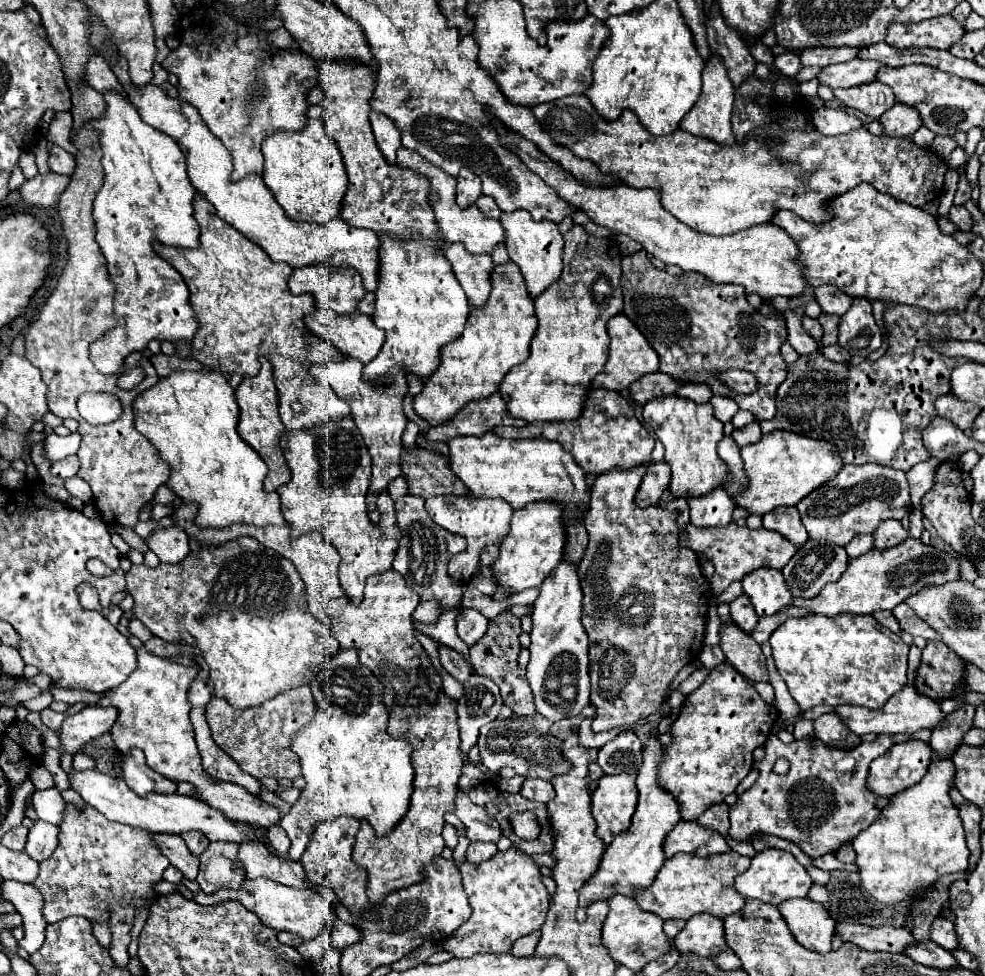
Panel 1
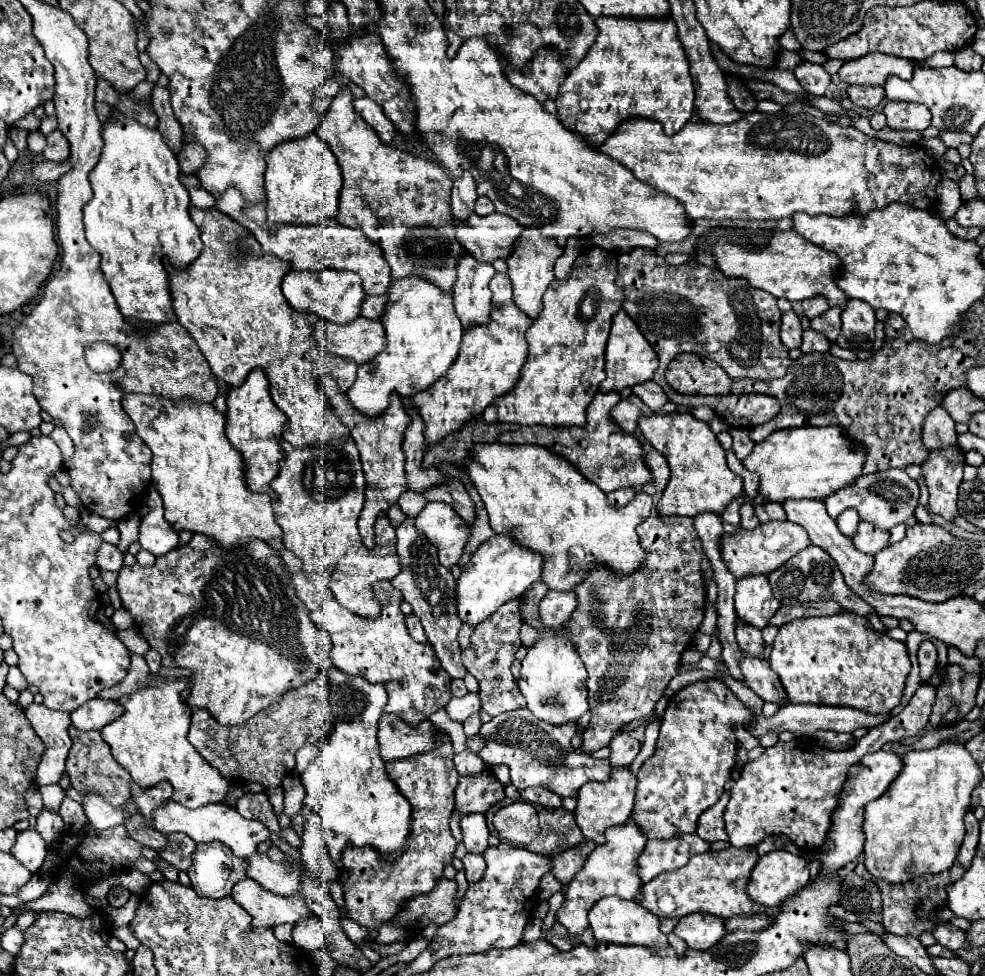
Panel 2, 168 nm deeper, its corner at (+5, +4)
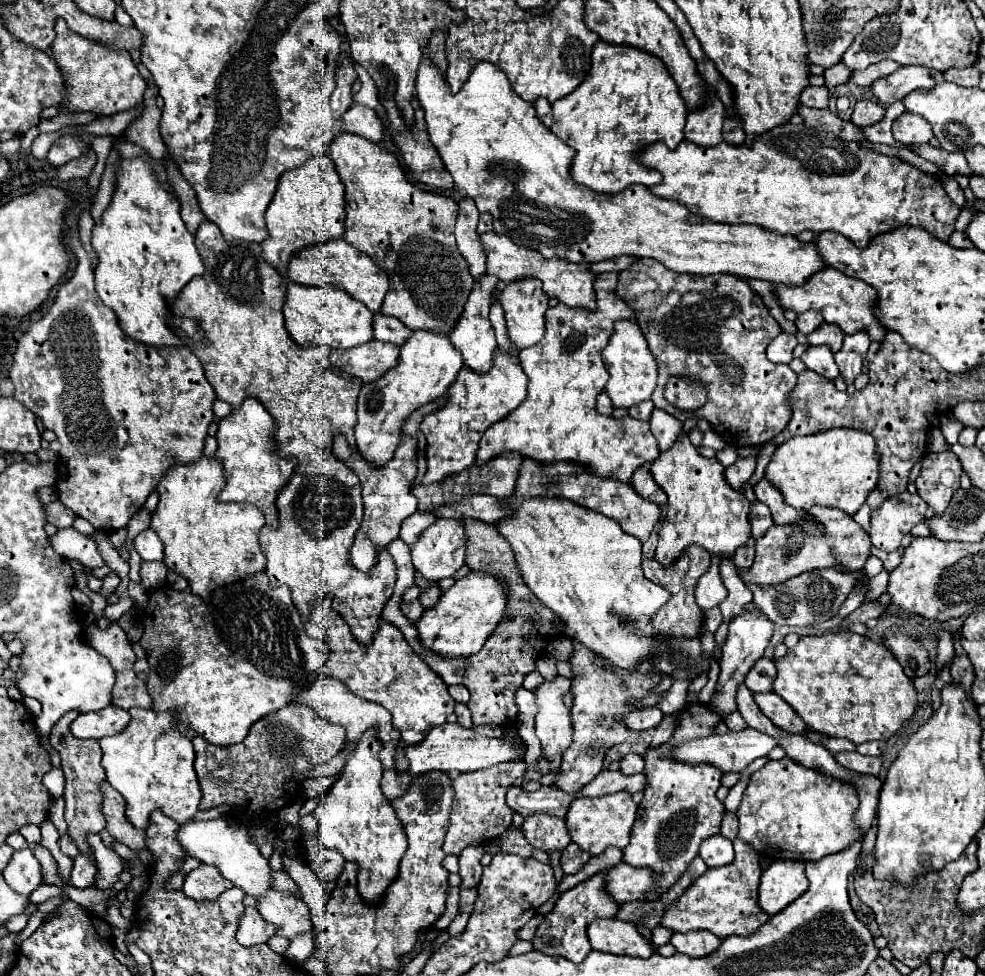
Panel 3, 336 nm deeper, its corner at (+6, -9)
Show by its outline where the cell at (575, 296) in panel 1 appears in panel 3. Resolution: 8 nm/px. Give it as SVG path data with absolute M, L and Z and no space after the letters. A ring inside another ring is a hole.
M617 273L597 275L595 313L571 309L567 305L547 309L547 331L543 339L537 345L519 351L519 363L529 377L527 397L503 421L485 431L477 451L477 465L485 465L505 451L511 451L547 465L573 461L587 467L597 477L613 477L621 483L629 483L637 467L659 457L649 423L635 421L630 415L625 419L605 417L595 409L595 399L609 381L601 351L613 333L613 323L633 317L633 309L615 295L615 287Z

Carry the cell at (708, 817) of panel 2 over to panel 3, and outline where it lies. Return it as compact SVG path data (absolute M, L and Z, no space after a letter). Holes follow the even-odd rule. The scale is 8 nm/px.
M723 835L709 837L709 841L705 841L701 845L699 857L705 861L707 867L723 867L723 865L729 865L735 859L733 843L727 837L723 837Z

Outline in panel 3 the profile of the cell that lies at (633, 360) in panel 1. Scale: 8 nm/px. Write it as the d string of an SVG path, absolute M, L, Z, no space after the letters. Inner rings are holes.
M623 319L615 321L615 333L611 335L607 347L603 349L603 363L611 375L611 379L605 385L607 395L613 401L613 407L633 407L641 401L651 399L655 385L657 385L657 363L647 347L647 341L635 321Z

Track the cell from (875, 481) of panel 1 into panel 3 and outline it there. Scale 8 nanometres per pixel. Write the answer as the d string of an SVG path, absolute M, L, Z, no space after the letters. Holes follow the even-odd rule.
M899 493L889 497L871 513L871 543L883 551L895 551L913 525L925 519L927 503L917 493Z

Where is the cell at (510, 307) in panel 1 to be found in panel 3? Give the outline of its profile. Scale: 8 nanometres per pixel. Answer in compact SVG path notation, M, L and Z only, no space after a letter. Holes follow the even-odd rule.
M495 351L493 367L485 375L477 375L471 369L463 367L457 381L447 391L449 403L435 411L433 415L427 415L421 423L421 431L427 439L425 459L427 459L427 473L423 475L421 483L431 485L439 483L449 475L457 475L465 469L469 469L475 463L477 445L483 437L483 433L497 421L505 419L527 393L527 375L523 373L517 359L503 351Z

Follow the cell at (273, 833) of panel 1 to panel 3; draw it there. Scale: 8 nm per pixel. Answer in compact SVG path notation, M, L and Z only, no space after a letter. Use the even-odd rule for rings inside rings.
M273 871L273 889L279 889L283 893L289 893L293 897L299 897L299 889L293 883L293 879L285 871Z

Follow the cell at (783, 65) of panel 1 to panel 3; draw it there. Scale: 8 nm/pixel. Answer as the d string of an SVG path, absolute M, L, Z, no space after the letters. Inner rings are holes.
M807 87L801 93L801 105L813 107L813 109L827 109L827 103L829 103L827 87Z

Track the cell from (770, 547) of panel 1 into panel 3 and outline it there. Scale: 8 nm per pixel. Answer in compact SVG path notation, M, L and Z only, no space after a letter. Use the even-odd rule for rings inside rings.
M813 507L803 511L803 517L807 519L799 525L773 525L755 541L755 563L741 575L745 581L757 585L779 585L811 569L827 569L835 565L841 565L845 571L863 569L871 541L851 515L833 507Z

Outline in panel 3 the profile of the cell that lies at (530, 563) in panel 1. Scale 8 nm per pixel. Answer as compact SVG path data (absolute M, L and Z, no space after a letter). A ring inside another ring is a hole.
M467 573L467 577L455 581L455 585L449 587L447 591L443 591L439 601L431 609L425 609L423 615L415 623L423 649L433 651L441 657L471 657L471 655L475 655L485 645L489 633L495 629L495 625L501 621L501 617L505 613L505 603L507 603L505 591L507 591L507 585L503 585L503 581L495 581L493 577L487 577L487 573Z

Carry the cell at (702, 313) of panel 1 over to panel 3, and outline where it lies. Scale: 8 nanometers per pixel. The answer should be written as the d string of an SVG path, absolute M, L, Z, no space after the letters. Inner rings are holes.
M639 259L619 273L617 295L635 311L635 321L659 365L655 407L681 421L689 419L691 411L681 411L663 397L667 379L681 375L705 385L707 403L693 415L709 421L729 447L761 447L785 429L791 419L789 393L797 385L797 373L789 365L767 361L765 349L781 333L781 327L743 277L691 277L689 273L671 273L659 261Z

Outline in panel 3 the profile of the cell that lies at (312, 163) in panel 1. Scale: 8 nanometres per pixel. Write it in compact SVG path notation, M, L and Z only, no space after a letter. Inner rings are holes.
M325 155L311 157L301 167L287 171L279 179L277 193L265 213L267 229L271 237L261 243L263 259L279 269L285 277L287 263L293 255L307 247L315 247L319 243L327 243L331 239L339 239L345 233L345 187L335 171L333 159Z

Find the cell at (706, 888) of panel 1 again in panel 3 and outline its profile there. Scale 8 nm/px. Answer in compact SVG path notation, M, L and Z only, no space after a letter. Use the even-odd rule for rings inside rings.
M735 839L735 861L725 867L709 869L705 875L701 875L683 893L683 897L667 909L661 923L669 923L665 927L681 933L705 929L721 939L729 935L751 935L769 919L769 915L757 903L759 877L761 877L759 853L745 841Z

